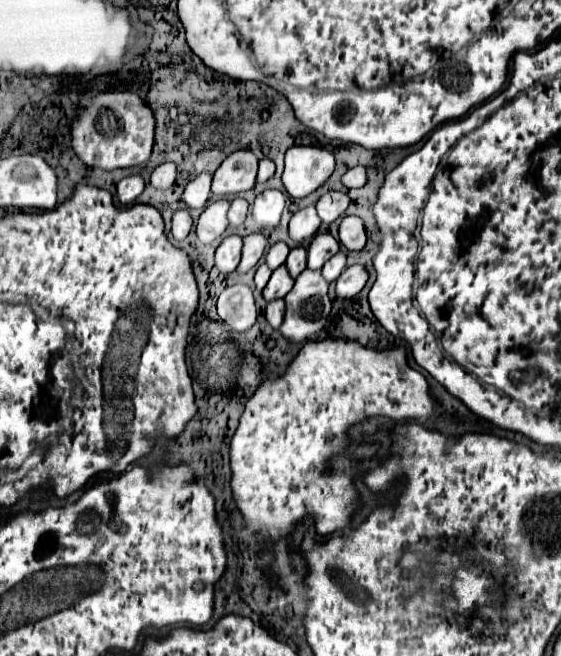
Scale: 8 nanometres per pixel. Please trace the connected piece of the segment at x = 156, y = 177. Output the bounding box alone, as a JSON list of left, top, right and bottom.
[150,162,176,190]

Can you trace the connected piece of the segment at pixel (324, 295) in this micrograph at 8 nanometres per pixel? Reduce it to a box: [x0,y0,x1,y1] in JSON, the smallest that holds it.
[280,270,330,344]

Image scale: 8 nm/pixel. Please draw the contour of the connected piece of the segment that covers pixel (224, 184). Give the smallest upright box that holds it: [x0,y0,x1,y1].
[212,150,258,198]

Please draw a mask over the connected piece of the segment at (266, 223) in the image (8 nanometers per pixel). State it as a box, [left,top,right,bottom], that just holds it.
[252,190,284,234]

